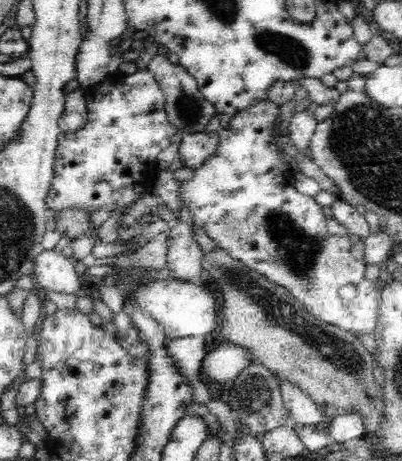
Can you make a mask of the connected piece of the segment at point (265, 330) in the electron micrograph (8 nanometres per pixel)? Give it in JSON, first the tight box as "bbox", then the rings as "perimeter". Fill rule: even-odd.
{"bbox":[203,248,385,436],"perimeter":[[[223,248],[203,253],[203,269],[209,272],[211,280],[215,280],[215,292],[221,304],[225,304],[220,313],[219,330],[223,336],[222,340],[227,344],[242,346],[252,363],[265,365],[280,379],[289,380],[296,388],[303,390],[313,398],[314,404],[327,418],[335,416],[336,413],[357,409],[363,415],[363,425],[366,428],[363,436],[371,433],[373,428],[378,428],[384,409],[385,390],[376,385],[373,377],[373,358],[358,336],[333,324],[315,320],[307,307],[291,296],[285,288],[272,284],[265,276],[247,268],[243,262],[234,260]]]}

